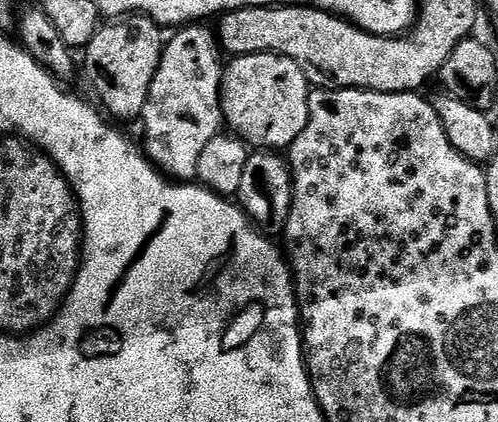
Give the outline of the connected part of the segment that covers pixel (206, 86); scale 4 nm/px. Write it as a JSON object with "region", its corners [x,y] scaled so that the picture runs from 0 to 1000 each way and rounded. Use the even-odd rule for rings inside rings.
{"region":[[[390,55],[353,71],[347,90],[329,100],[323,118],[323,147],[311,168],[311,187],[303,187],[303,216],[295,225],[287,289],[291,287],[291,344],[287,360],[321,408],[341,424],[363,434],[380,434],[394,422],[400,396],[400,367],[408,367],[408,348],[424,339],[446,313],[444,273],[444,187],[452,178],[448,118],[434,76],[418,69],[418,57]]]}

